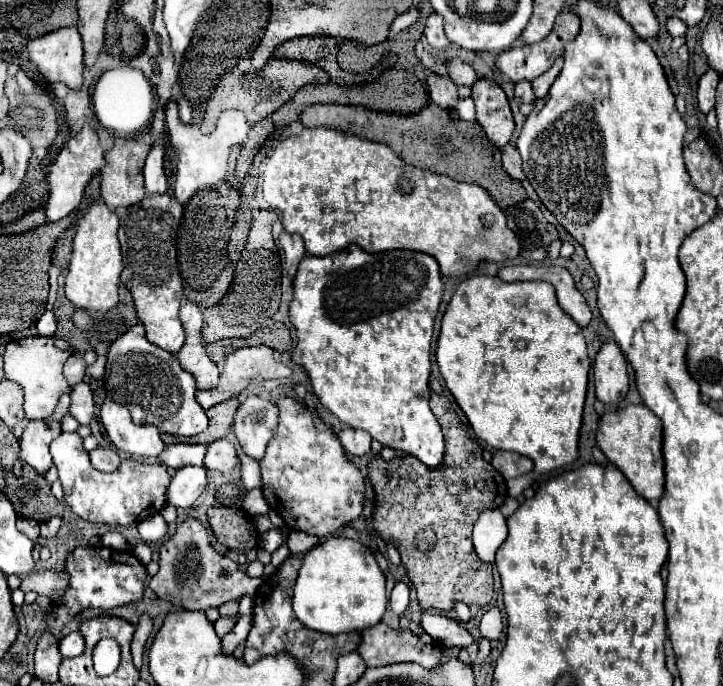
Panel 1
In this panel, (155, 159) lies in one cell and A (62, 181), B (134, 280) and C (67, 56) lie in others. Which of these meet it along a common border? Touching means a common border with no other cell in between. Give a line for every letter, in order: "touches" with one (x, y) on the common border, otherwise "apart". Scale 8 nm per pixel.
A: apart
B: touches (156, 192)
C: apart

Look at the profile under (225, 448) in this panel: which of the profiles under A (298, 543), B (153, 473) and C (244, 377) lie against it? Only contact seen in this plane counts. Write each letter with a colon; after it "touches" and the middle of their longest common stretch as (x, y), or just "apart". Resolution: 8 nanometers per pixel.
A: apart
B: apart
C: apart

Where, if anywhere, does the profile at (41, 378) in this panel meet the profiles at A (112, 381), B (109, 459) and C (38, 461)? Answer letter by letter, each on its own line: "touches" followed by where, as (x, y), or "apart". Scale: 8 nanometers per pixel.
A: apart
B: apart
C: touches (52, 412)

